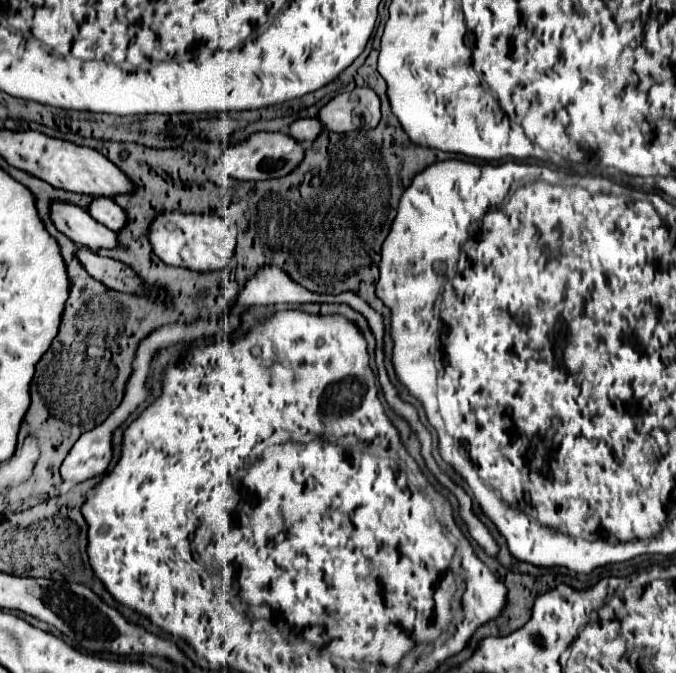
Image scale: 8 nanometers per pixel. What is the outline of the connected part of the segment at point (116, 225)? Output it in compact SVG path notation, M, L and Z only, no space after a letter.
M93 198L93 202L89 204L87 212L97 222L101 222L103 226L107 226L113 232L117 232L125 224L125 220L127 220L123 208L119 208L113 198Z

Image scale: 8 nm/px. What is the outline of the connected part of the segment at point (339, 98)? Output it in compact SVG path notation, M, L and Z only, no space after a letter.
M371 88L337 94L317 114L317 120L329 132L369 130L377 126L379 118L379 98Z

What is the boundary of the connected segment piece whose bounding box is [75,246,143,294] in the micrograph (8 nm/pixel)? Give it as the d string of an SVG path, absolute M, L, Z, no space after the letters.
M79 246L75 256L83 264L83 268L95 280L103 282L107 288L113 288L113 290L119 290L119 292L143 294L143 282L123 262L117 262L113 258L103 258L99 254L93 254L87 246Z

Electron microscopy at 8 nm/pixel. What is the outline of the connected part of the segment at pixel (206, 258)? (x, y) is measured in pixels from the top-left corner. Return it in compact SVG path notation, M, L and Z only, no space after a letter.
M161 214L161 218L157 218L153 226L149 226L147 236L153 254L157 254L165 264L203 272L225 268L235 250L235 236L231 234L227 222L217 214Z

